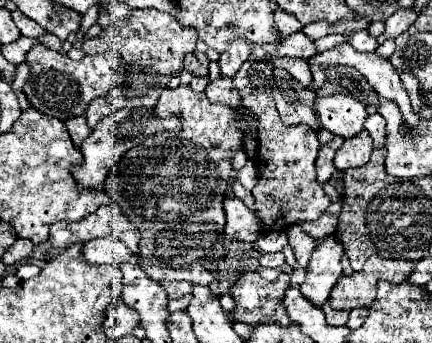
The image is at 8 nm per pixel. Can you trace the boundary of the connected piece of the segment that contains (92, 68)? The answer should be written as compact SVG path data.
M37 43L27 53L25 61L31 65L31 77L23 87L27 99L37 111L57 117L61 121L67 121L75 115L83 115L95 97L107 95L121 81L121 59L117 59L117 55L113 55L111 51L93 57L83 57L81 61L73 61L65 53L53 51L47 45Z

